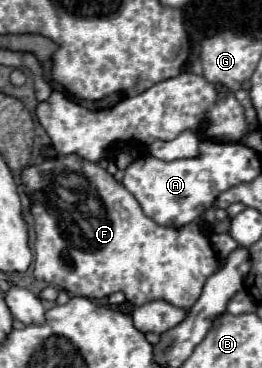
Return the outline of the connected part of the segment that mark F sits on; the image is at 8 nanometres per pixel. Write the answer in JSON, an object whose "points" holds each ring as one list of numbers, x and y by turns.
{"points":[[75,154,47,158,41,164,27,166,21,172,21,180,31,198,31,214,35,220,33,276,37,280,83,298,99,300,113,292,125,292,133,306,143,306,151,300,167,300,173,306,191,308,201,296,207,278,219,270,213,246,199,230,197,222,179,228,155,224,143,214,135,196,95,162,87,162]]}

